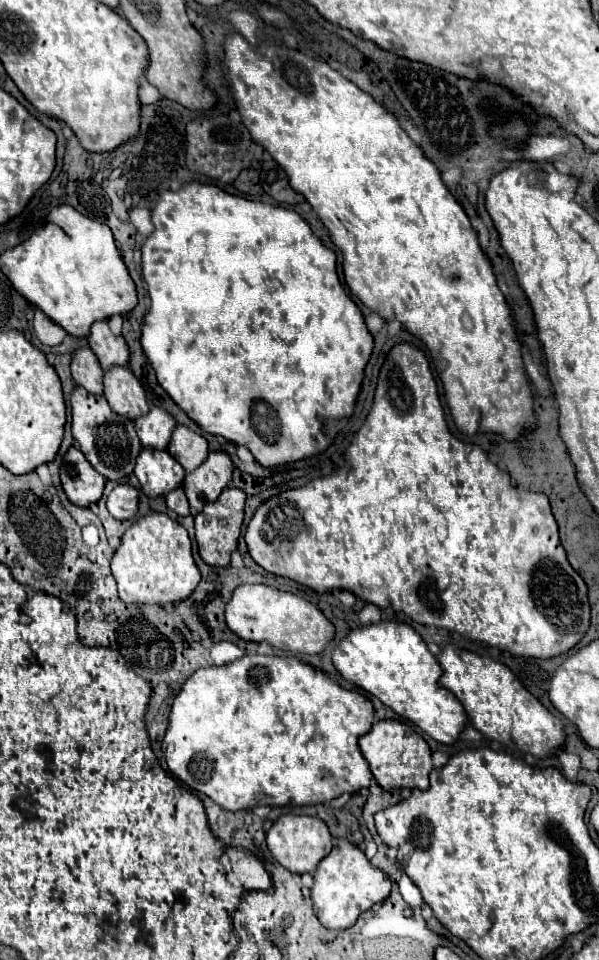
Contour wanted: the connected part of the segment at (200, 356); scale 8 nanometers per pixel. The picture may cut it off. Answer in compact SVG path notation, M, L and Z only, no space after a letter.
M190 182L178 192L162 192L156 206L152 208L152 222L154 232L142 246L142 272L152 300L152 308L148 310L142 324L142 348L156 372L160 386L206 434L222 436L236 446L246 446L256 462L260 462L264 468L322 454L330 444L326 434L328 424L346 416L350 418L354 414L356 398L364 380L364 368L374 348L374 338L364 324L360 308L340 286L336 274L336 254L312 234L310 226L296 212L282 206L270 206L226 194L214 184Z

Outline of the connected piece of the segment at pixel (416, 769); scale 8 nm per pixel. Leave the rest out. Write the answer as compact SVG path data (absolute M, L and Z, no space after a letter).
M382 720L372 726L372 730L360 738L360 750L370 764L370 770L384 790L396 788L428 788L428 774L432 770L432 752L422 736L418 736L408 724L398 720Z

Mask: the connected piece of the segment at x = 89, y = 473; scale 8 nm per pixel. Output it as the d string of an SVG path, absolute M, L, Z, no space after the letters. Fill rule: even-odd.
M76 444L68 450L64 458L64 464L60 468L60 480L68 500L84 508L96 504L102 498L106 486L106 480L96 474L96 470L92 470L90 462L84 458Z

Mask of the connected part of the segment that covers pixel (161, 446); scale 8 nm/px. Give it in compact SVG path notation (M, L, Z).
M156 406L146 416L136 418L136 432L142 446L154 450L166 450L174 428L176 428L176 420L166 410Z

